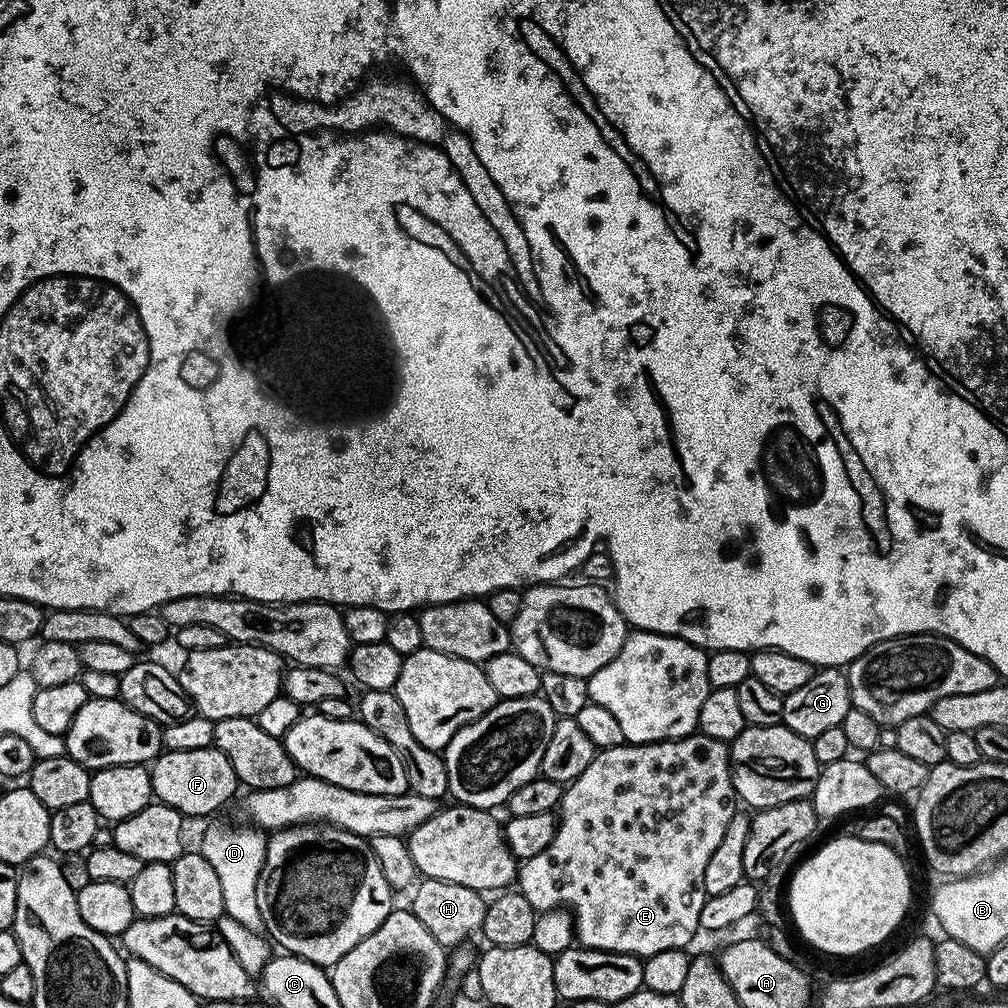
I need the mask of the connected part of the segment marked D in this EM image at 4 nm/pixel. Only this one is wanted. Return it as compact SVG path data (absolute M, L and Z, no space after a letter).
M212 824L204 832L198 844L198 850L210 862L222 885L222 902L224 916L227 919L246 926L246 930L263 933L264 923L258 910L258 874L262 874L262 862L266 858L268 836L255 827L223 828L220 824Z

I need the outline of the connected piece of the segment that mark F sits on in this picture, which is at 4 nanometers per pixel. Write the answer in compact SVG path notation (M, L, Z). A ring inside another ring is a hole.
M214 746L202 750L164 750L151 761L152 794L159 803L178 810L185 818L216 812L238 789L234 766Z

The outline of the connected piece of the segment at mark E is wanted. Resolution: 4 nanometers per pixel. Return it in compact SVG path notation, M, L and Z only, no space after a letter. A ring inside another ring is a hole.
M699 734L684 736L681 740L663 740L657 744L629 744L627 742L613 748L601 748L596 757L574 778L571 784L563 789L558 809L556 833L542 854L534 854L534 858L523 861L518 868L518 891L534 906L537 913L552 912L563 908L572 913L574 940L579 947L603 952L617 952L647 958L654 954L662 954L662 950L675 948L687 949L688 943L701 931L700 919L705 902L704 879L706 865L710 863L710 854L718 850L718 842L722 842L722 834L726 834L726 826L730 826L730 818L738 811L738 797L732 785L732 766L730 748L720 740L706 738Z

